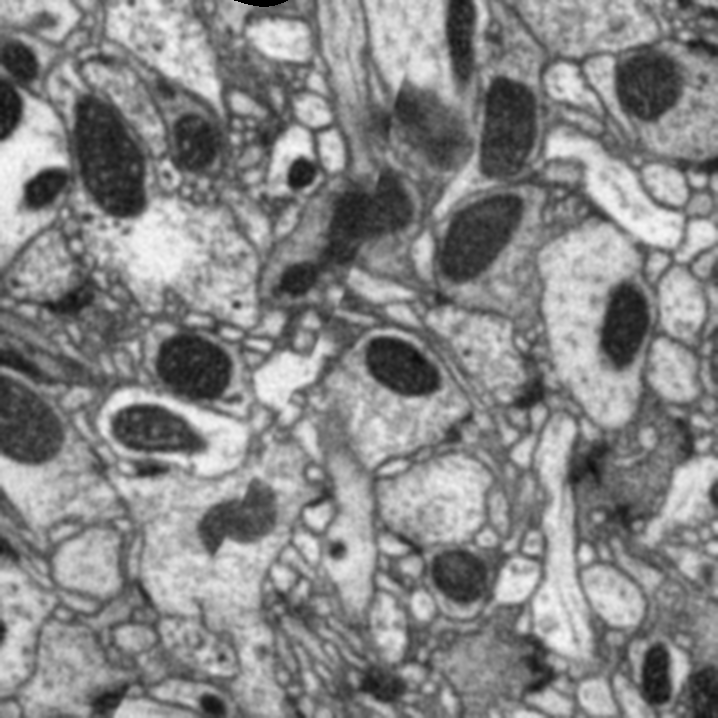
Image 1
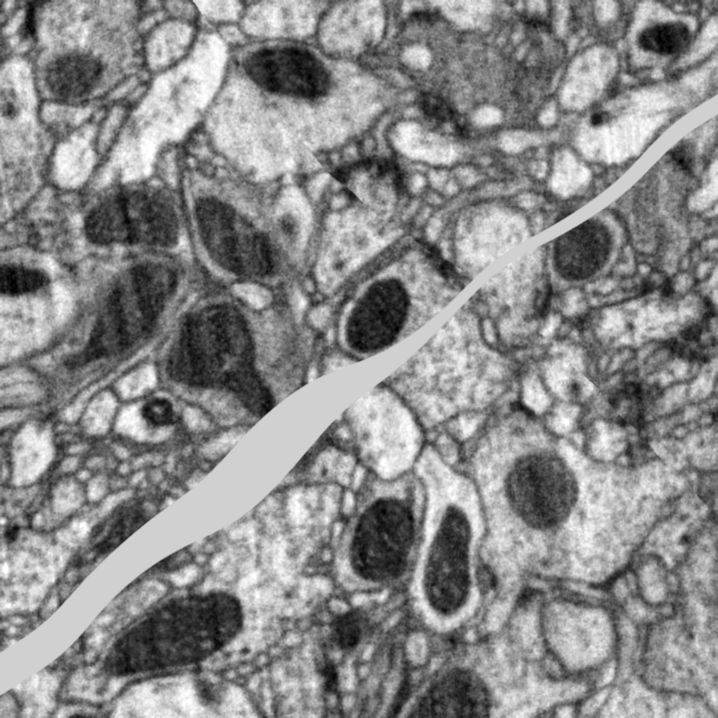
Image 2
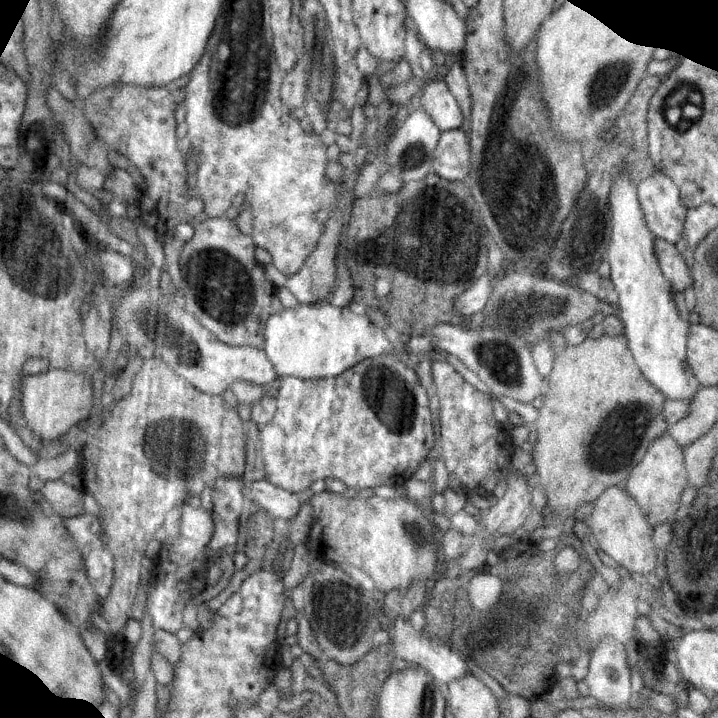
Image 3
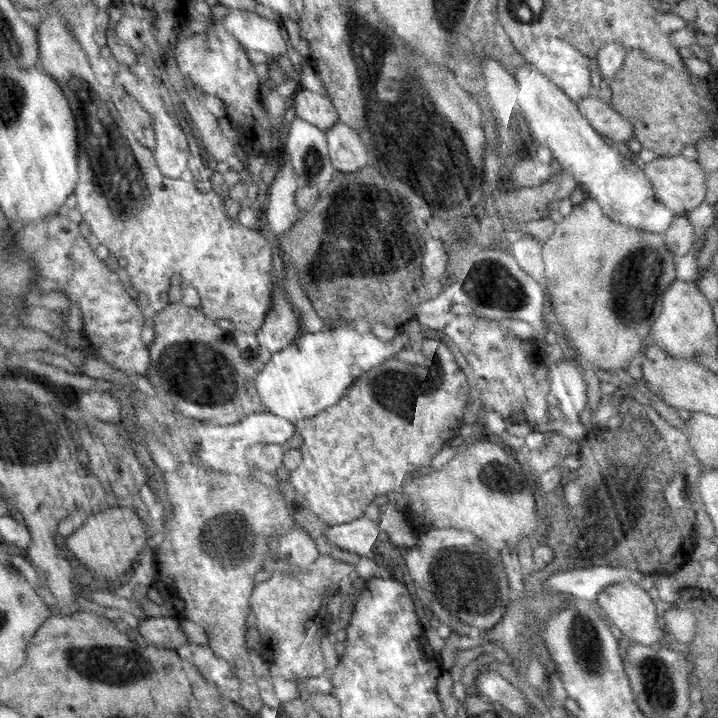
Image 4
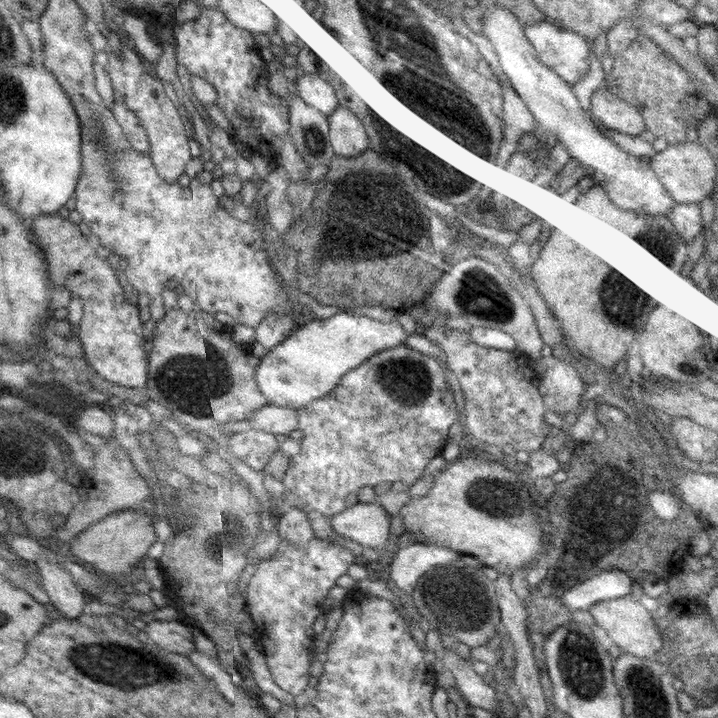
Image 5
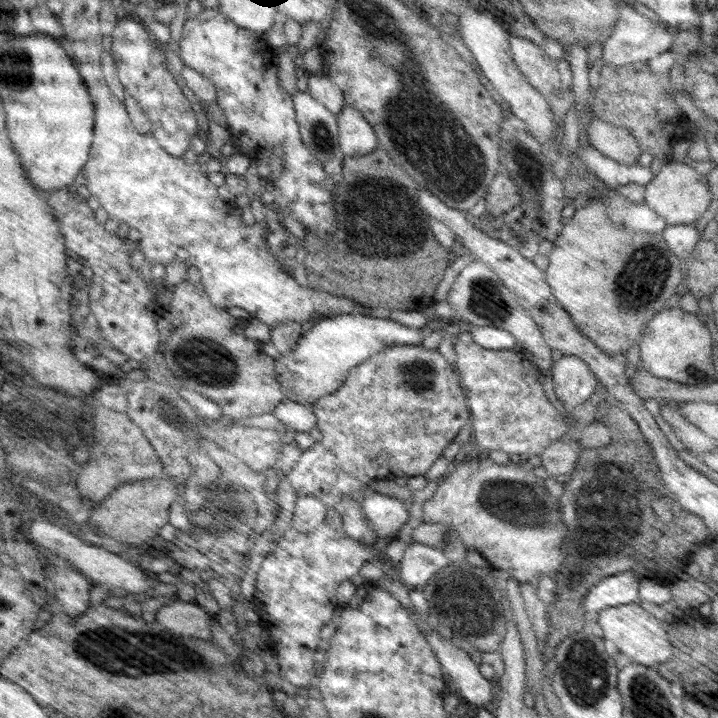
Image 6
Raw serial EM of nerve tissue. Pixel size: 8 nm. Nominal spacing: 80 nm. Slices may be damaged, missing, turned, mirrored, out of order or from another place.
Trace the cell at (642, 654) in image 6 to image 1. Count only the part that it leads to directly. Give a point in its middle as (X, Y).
(619, 602)

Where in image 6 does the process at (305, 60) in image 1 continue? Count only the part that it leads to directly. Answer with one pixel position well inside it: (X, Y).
(245, 7)

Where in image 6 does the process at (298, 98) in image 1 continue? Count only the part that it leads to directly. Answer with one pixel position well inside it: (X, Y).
(326, 92)

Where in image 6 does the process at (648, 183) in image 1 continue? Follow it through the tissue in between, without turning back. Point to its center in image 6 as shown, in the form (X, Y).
(679, 194)

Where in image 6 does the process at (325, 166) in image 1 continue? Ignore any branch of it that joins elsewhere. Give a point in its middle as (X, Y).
(355, 136)

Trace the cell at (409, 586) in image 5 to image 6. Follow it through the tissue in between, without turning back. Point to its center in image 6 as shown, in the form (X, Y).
(419, 563)

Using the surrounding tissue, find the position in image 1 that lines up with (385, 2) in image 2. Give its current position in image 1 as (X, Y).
(697, 408)

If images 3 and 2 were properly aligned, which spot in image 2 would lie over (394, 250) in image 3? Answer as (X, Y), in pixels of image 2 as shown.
(240, 372)

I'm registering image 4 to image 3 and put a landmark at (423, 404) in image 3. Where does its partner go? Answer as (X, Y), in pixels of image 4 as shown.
(442, 356)

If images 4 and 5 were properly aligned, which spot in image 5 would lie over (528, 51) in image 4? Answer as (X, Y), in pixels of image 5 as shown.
(543, 14)

